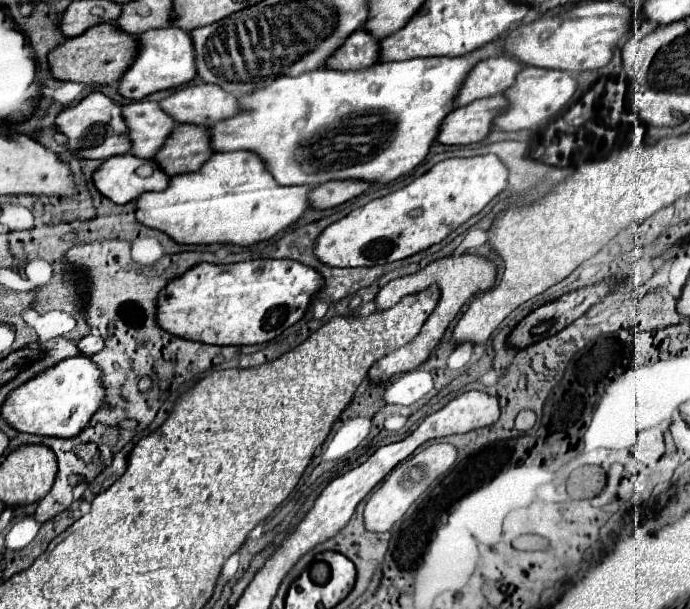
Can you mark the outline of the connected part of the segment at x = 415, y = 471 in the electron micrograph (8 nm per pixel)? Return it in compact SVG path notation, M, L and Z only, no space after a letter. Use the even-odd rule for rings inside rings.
M434 443L426 449L422 449L420 453L412 455L410 459L402 461L400 465L396 465L392 469L392 473L382 479L380 487L376 487L374 493L370 495L370 499L366 501L366 507L364 507L364 525L366 525L366 529L376 531L376 533L388 531L408 511L408 507L418 499L418 495L424 493L436 477L444 475L454 465L456 453L458 451L456 451L454 445Z

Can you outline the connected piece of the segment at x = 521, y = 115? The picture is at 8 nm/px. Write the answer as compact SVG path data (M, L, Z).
M524 67L520 75L516 75L516 83L504 91L508 95L508 111L496 117L494 127L502 131L520 131L520 129L534 129L542 125L546 119L554 117L574 95L578 83L576 75L568 71L552 71L552 69L538 69L538 67Z

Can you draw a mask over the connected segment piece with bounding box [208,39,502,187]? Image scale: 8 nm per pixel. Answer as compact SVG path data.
M496 39L480 49L476 49L470 55L464 57L430 57L430 59L410 59L410 61L392 61L392 63L376 63L376 67L368 67L368 69L360 69L360 71L330 71L330 69L316 69L316 71L308 71L304 75L298 77L280 77L274 79L270 85L260 87L260 91L256 93L248 93L242 95L244 99L244 107L248 107L248 111L244 111L244 115L236 115L236 119L224 119L224 123L216 123L208 129L212 129L212 151L256 151L256 155L260 155L260 159L264 159L264 165L268 167L268 171L272 171L272 177L284 185L306 185L306 187L314 187L314 185L322 185L326 181L340 181L340 179L364 179L368 183L390 183L394 179L398 179L400 175L412 171L428 153L432 141L438 135L440 123L442 119L454 109L452 101L462 85L462 81L466 79L466 75L470 73L470 69L488 57L496 57L502 53L502 39Z

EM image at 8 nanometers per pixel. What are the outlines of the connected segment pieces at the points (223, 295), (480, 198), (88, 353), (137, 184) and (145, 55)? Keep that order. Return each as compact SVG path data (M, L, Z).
M258 259L232 265L212 265L200 263L186 271L180 279L172 279L164 291L158 295L158 323L170 335L182 335L182 339L192 339L208 345L256 345L278 337L284 329L294 325L306 313L310 299L324 285L320 273L314 269L290 261L290 259Z
M496 155L446 159L410 185L374 199L328 225L314 243L314 255L330 267L372 267L410 257L440 243L454 229L480 213L508 183L508 169Z
M86 335L78 341L78 351L84 355L84 357L92 357L94 353L98 353L100 349L104 347L104 341L102 337L98 335Z
M134 155L110 157L94 171L94 185L104 197L118 205L130 203L146 191L164 191L170 181L168 175L156 167L150 177L140 177L136 169L142 165L144 159L138 159Z
M166 27L166 29L146 31L144 35L138 35L138 39L140 39L140 51L136 53L136 63L128 67L124 79L118 85L118 93L122 97L130 101L140 101L150 93L180 87L196 77L196 59L190 33L176 27Z

